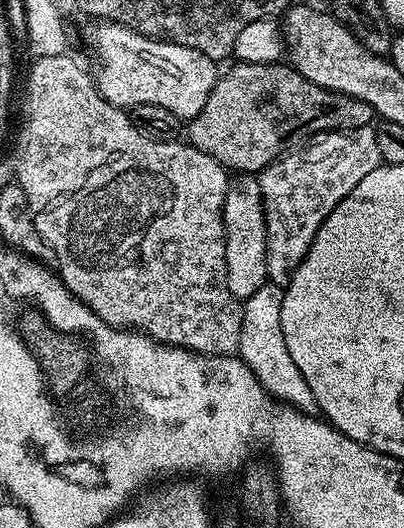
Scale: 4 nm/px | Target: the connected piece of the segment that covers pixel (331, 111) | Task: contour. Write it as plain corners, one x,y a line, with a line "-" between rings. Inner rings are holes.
237,61
226,73
224,70
218,76
207,103
203,103
203,111
199,111
199,115
195,115
188,122
189,137
187,136
187,141
199,151
211,155
211,159
215,159
230,171
236,171
238,174
257,175
278,157
285,156
290,147
296,146
306,139
316,138
323,133
358,129
364,125
373,125
374,121
373,108
367,103
363,103
363,99
355,99
319,87
315,83
311,83
311,79
296,73
292,64
268,65
267,63

